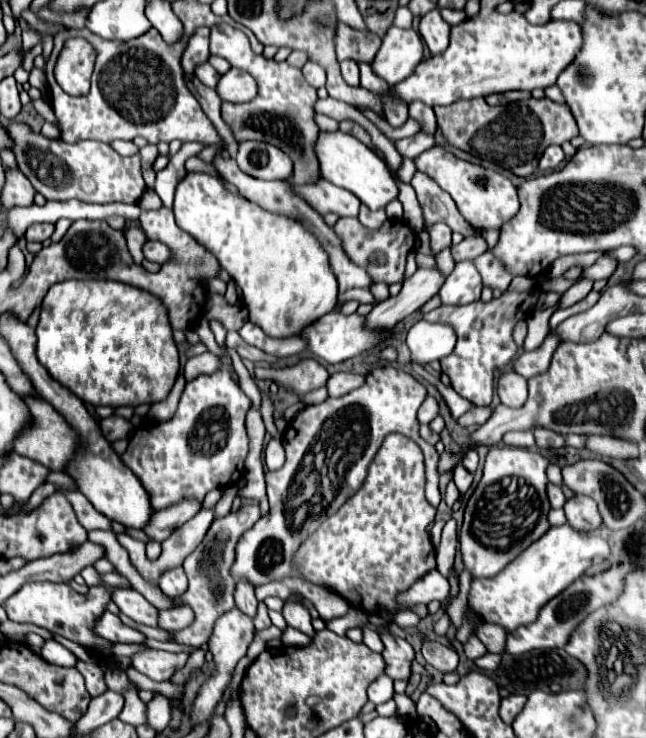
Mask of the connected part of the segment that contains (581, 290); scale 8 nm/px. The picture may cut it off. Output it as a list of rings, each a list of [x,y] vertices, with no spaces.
[[[580,280],[580,282],[576,282],[568,292],[564,292],[564,296],[562,296],[562,300],[560,300],[560,308],[568,308],[568,306],[576,304],[576,302],[582,300],[590,290],[592,290],[592,282],[590,282],[590,280]]]

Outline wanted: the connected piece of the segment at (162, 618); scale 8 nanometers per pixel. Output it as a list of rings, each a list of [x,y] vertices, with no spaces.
[[[178,608],[160,610],[158,626],[166,628],[166,630],[180,630],[182,626],[186,626],[186,622],[190,622],[190,618],[194,618],[194,614],[190,614],[190,610],[178,610]]]

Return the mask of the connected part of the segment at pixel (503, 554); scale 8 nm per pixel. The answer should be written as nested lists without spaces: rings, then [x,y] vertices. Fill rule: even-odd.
[[[516,446],[492,448],[488,452],[484,476],[468,500],[458,536],[464,568],[472,578],[496,576],[550,528],[550,502],[546,494],[548,464],[542,454]]]

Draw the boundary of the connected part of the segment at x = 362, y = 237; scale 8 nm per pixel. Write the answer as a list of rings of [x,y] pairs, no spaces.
[[[340,218],[334,226],[336,234],[342,238],[342,246],[350,260],[370,272],[374,282],[402,282],[406,272],[406,254],[414,248],[414,232],[402,220],[388,220],[384,222],[382,230],[366,230],[358,218]]]

